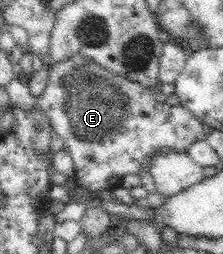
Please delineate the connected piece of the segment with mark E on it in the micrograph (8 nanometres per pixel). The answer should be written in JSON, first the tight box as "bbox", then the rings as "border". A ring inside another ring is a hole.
{"bbox":[36,54,205,201],"border":[[[79,54],[50,67],[46,88],[36,100],[36,106],[46,113],[54,135],[63,140],[62,149],[72,157],[77,187],[89,191],[94,201],[97,191],[113,190],[121,184],[125,175],[139,174],[145,159],[149,163],[156,154],[167,150],[183,153],[192,143],[205,139],[201,120],[185,107],[177,103],[160,103],[153,95],[148,87],[143,87],[139,82],[108,72]]]}

